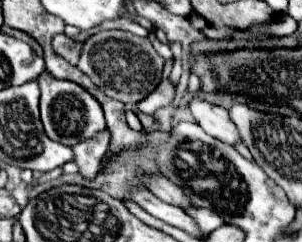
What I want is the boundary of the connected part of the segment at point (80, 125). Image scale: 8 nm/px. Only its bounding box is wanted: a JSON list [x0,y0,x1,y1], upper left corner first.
[39,71,105,147]

